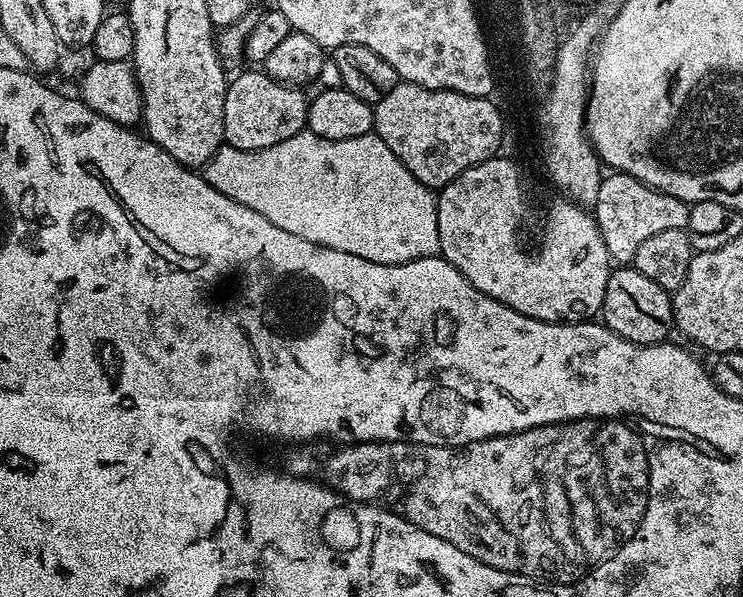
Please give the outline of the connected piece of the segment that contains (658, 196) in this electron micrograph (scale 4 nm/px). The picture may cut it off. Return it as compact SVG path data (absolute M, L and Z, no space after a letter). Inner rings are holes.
M613 171L605 175L598 190L594 215L598 230L602 234L602 242L606 242L609 261L620 266L631 265L634 254L638 254L638 246L642 246L646 238L651 238L661 230L687 229L689 207L686 202L670 194L647 188L625 172Z

